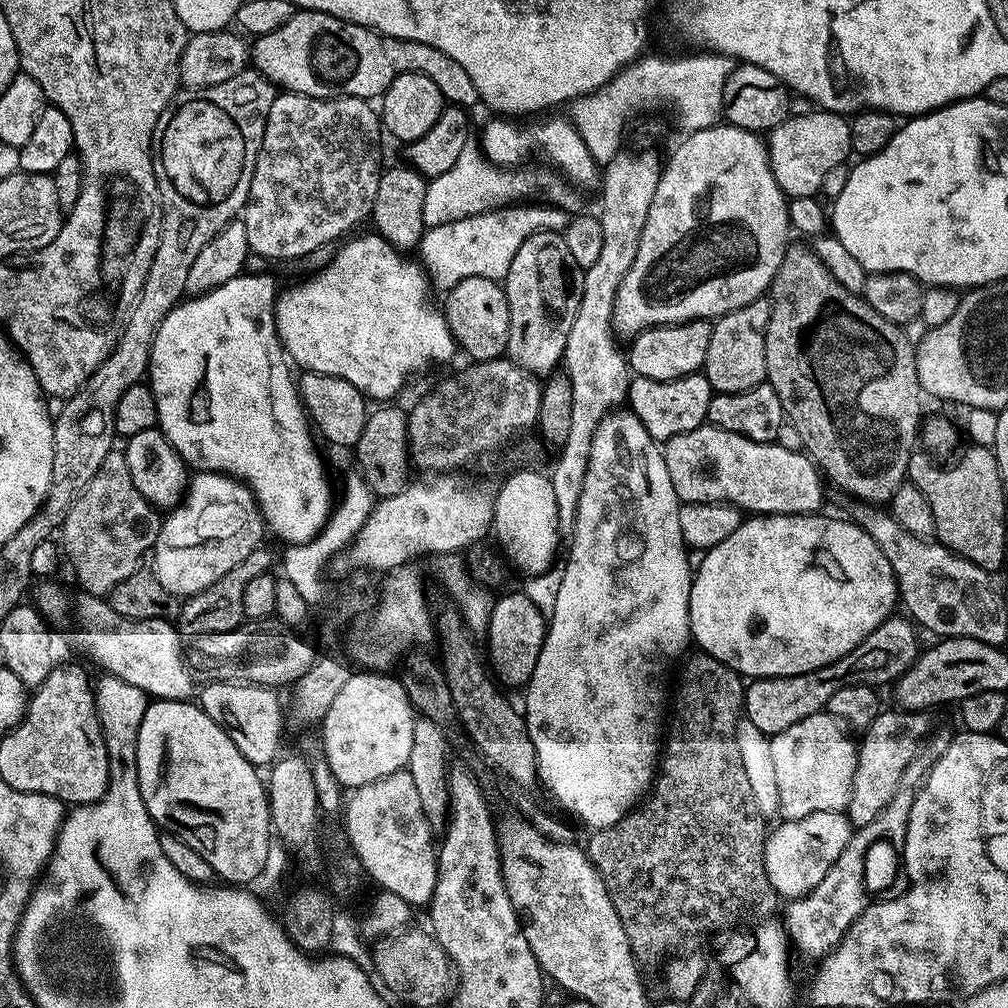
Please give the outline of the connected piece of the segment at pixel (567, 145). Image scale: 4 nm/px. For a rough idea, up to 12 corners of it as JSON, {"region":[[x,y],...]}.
{"region":[[495,117],[480,149],[512,166],[534,149],[569,181],[590,183],[598,165],[569,117],[528,126]]}

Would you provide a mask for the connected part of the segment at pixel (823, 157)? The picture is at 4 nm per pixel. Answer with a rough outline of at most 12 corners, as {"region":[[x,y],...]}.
{"region":[[836,110],[789,115],[767,133],[785,197],[816,196],[850,144]]}

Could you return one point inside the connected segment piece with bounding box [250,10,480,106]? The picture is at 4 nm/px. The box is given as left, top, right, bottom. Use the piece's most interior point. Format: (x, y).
(314, 53)

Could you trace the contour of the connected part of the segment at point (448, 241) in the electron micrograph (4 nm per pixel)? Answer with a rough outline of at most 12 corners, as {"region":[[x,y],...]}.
{"region":[[513,202],[427,227],[418,253],[431,283],[503,281],[537,231],[570,216]]}

